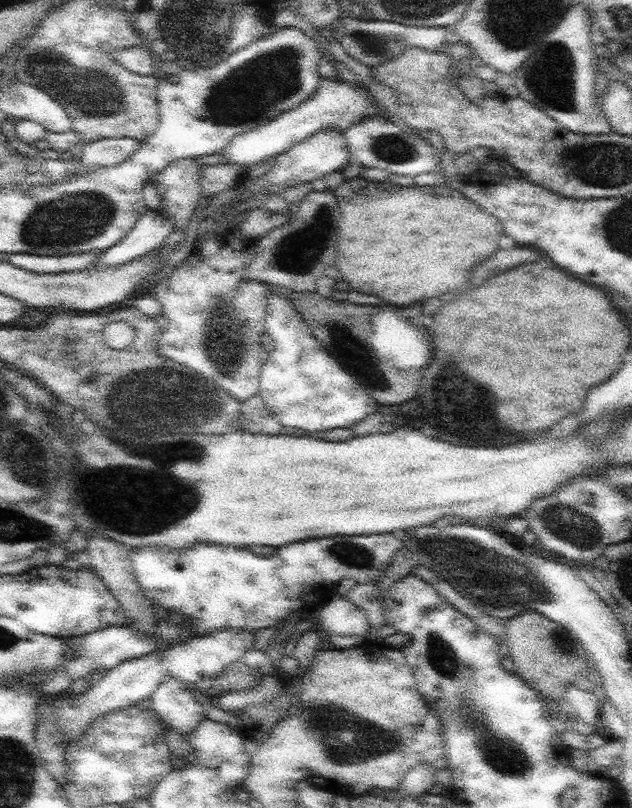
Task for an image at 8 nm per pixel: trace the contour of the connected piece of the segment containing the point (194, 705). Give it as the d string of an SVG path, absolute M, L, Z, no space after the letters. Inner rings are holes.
M175 676L164 680L150 699L150 707L180 734L190 734L206 719L207 711L196 700L193 688Z

